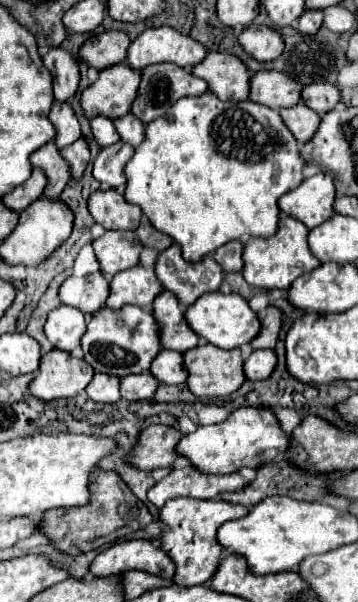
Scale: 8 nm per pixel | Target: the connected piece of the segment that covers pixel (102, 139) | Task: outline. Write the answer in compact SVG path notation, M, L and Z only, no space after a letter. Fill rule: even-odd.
M94 117L90 121L90 129L92 129L92 135L100 147L108 147L108 145L114 145L120 141L120 137L108 117Z

